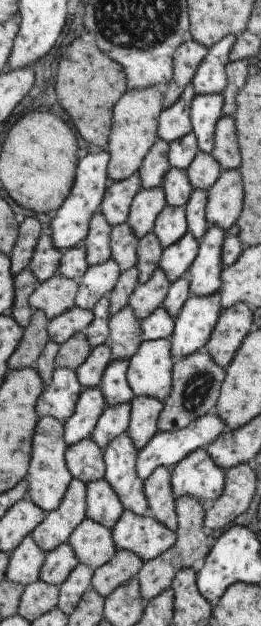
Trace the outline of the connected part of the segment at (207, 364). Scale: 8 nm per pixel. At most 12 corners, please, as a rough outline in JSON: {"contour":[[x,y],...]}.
{"contour":[[205,349],[174,360],[158,431],[212,411],[224,378]]}

